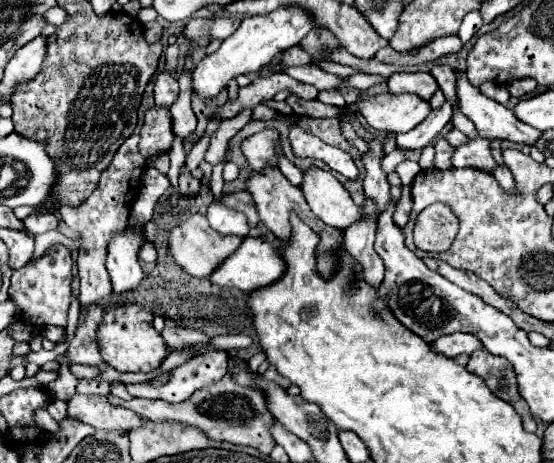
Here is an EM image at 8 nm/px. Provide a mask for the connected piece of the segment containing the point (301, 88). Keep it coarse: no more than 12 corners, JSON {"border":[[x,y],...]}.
{"border":[[286,73],[258,77],[242,87],[234,103],[214,117],[228,119],[242,109],[270,101],[282,89],[316,99],[316,87]]}

